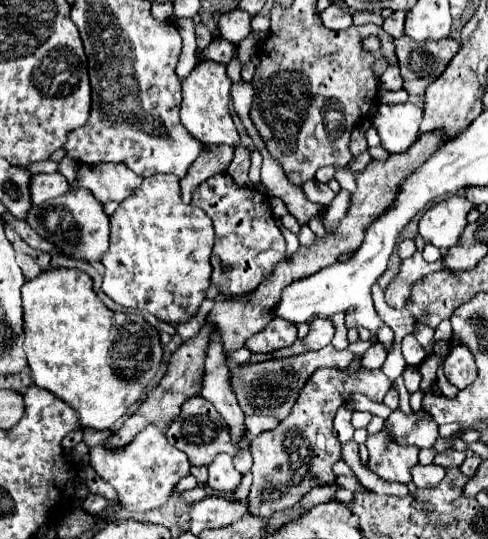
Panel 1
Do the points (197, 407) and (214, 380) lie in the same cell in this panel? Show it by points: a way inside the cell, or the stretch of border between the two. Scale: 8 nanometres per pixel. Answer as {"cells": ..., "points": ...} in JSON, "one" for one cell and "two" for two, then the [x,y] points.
{"cells":"two","points":[[201,395],[211,402],[215,410],[221,415],[228,428],[231,442],[237,446]]}

